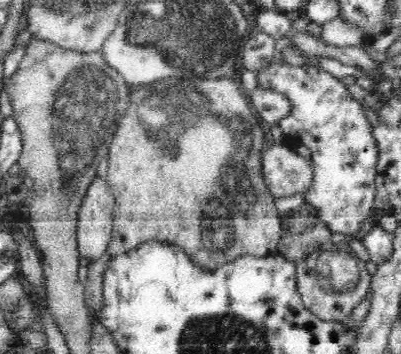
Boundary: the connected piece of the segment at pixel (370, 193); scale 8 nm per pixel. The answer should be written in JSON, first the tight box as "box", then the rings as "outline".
{"box":[257,58,379,235],"outline":[[[272,58],[257,78],[258,87],[274,89],[287,97],[291,109],[278,124],[285,136],[298,139],[311,151],[309,159],[313,162],[315,175],[305,197],[311,214],[316,215],[330,233],[356,235],[360,224],[370,217],[376,199],[379,156],[362,102],[352,98],[340,79],[307,62],[299,67],[287,62],[278,63]]]}

